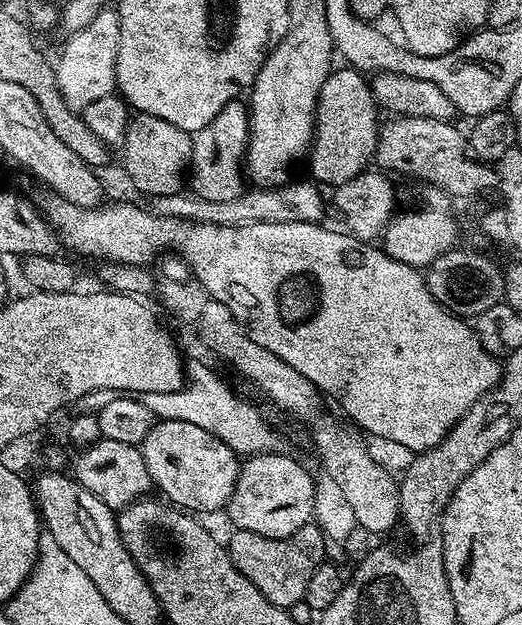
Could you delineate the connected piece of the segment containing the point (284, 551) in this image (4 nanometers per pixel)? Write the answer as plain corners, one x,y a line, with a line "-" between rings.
317,522
305,523
296,529
296,533
279,539
251,531
235,530
233,534
228,542
230,560
248,577
248,581
252,581
252,585
256,585
256,589
260,589
260,593
264,593
264,597
268,597
268,601
289,609
305,600
308,580
327,558
328,540

